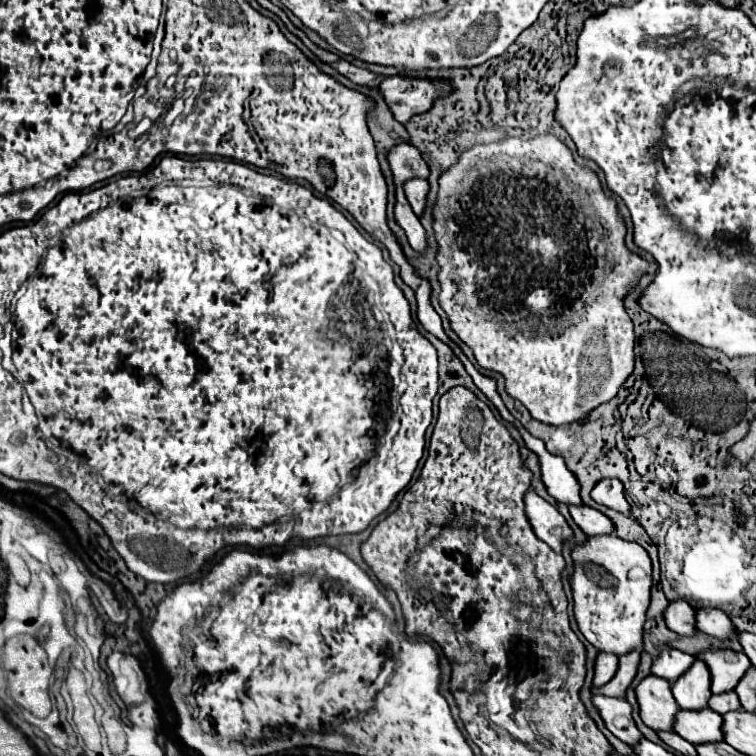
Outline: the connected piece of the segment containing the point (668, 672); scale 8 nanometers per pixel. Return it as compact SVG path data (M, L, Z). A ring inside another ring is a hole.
M664 648L652 664L652 674L668 680L670 684L674 684L684 672L690 670L694 660L696 658L686 654L686 652L680 652L676 648Z

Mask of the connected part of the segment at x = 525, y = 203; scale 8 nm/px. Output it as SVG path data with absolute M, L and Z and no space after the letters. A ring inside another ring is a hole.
M508 136L508 138L500 140L500 142L474 146L468 152L464 152L460 162L458 162L458 166L452 166L440 178L438 210L434 210L434 218L436 218L434 230L436 230L438 244L440 244L440 252L438 252L436 258L440 262L440 266L442 266L442 270L438 274L438 280L440 280L440 286L442 286L440 304L442 304L442 308L446 310L446 314L448 314L448 318L452 322L452 330L472 348L472 352L474 352L474 356L476 356L476 360L480 362L482 368L488 368L488 370L504 374L504 378L506 378L506 392L512 394L512 398L520 400L530 410L530 414L536 420L546 422L546 424L554 424L554 426L576 422L576 420L584 418L590 412L590 408L596 408L596 404L608 402L612 396L616 396L620 384L630 376L630 372L634 368L634 324L632 324L630 316L624 310L622 298L624 298L626 290L636 284L640 274L644 274L644 272L646 274L654 274L656 272L656 264L650 264L650 262L642 260L640 256L632 254L624 246L626 226L624 226L622 218L616 212L616 200L604 196L604 220L600 220L600 216L596 214L596 208L592 206L592 200L590 200L592 192L602 192L598 176L592 170L588 170L588 168L580 168L574 162L572 152L568 150L568 146L564 142L560 142L556 136L536 136L536 138L530 138L530 140L520 140L520 138ZM454 264L456 264L456 282L450 278L450 274L454 272ZM456 284L460 288L460 298L458 298ZM464 304L468 304L468 308L478 310L478 312L468 310ZM556 308L570 310L570 312L574 310L574 312L578 312L578 318L574 318L568 328L548 332L546 330L548 328L548 312L556 312ZM494 320L500 320L500 322L508 324L508 328L532 328L534 334L528 332L528 330L514 330L514 332L510 332L504 324L494 322Z

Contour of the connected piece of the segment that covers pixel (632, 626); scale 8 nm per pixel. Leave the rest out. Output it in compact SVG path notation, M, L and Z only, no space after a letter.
M592 536L584 546L572 550L574 558L574 614L584 638L600 652L624 656L632 650L642 652L644 622L650 606L652 562L648 552L618 536Z

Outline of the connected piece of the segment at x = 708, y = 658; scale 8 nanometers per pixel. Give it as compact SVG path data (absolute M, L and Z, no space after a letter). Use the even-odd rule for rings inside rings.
M708 650L698 656L706 662L712 674L712 694L724 694L736 688L742 676L752 666L744 652L734 650Z

